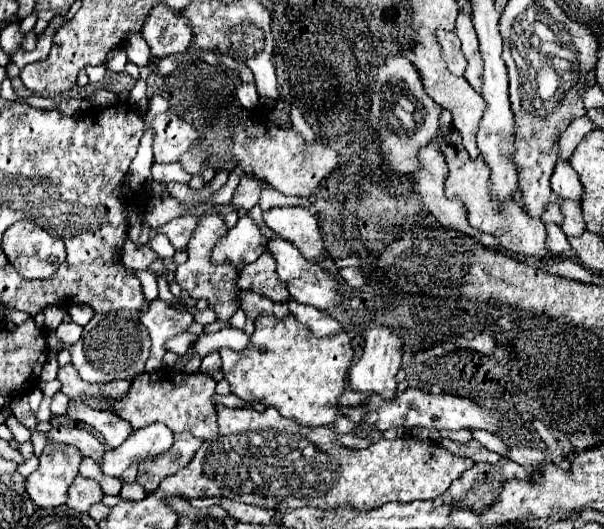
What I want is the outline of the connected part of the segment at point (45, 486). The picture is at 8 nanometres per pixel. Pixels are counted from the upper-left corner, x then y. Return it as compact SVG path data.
M47 440L39 468L27 476L27 494L39 508L57 508L67 502L67 490L79 474L79 448Z

